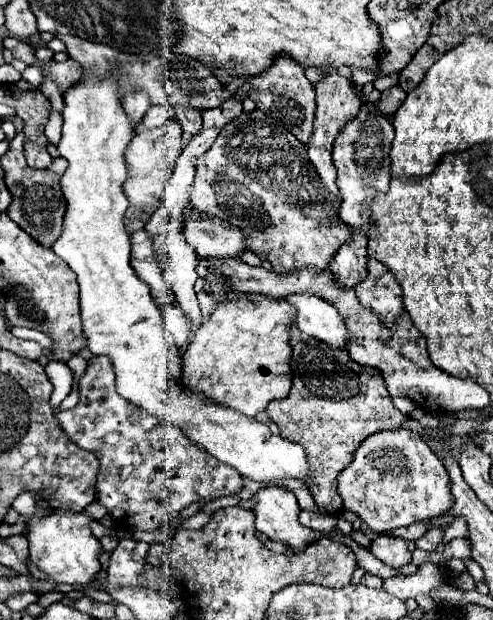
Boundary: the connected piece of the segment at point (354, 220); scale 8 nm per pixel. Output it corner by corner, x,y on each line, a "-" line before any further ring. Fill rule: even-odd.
362,102
360,112
352,122
346,122
334,140
332,160
338,170
338,188
342,194
340,220
348,226
370,228
368,204
374,196
388,192
390,184
390,146
394,140
394,126
388,116
384,116
374,104

